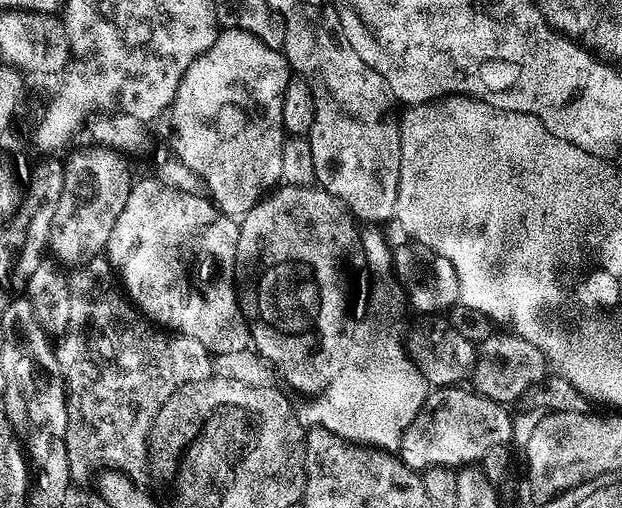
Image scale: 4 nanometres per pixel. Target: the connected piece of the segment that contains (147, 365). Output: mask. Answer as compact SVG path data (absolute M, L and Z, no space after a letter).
M96 257L90 259L88 263L83 263L80 267L74 268L70 272L67 284L69 285L69 325L65 333L58 340L55 347L55 356L57 365L61 369L63 384L67 390L67 424L65 425L65 449L69 457L71 466L72 480L79 481L90 473L91 467L103 465L105 467L116 467L114 470L119 473L127 473L132 469L130 467L146 468L147 465L147 438L151 435L151 425L161 405L171 396L178 387L184 387L186 383L193 381L205 381L212 378L211 360L213 358L210 351L201 345L201 341L193 341L193 337L185 337L178 333L172 333L166 329L160 329L156 324L148 321L133 306L130 298L121 290L117 282L117 276L111 270L111 262L105 257Z

